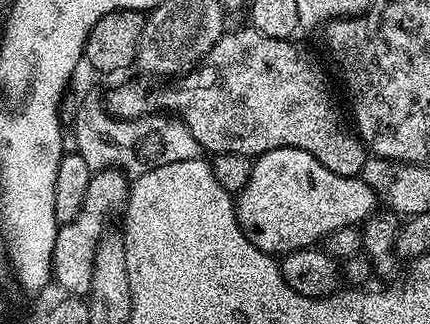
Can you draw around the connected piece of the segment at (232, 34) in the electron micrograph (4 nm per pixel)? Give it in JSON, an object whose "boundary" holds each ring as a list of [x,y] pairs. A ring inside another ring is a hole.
{"boundary":[[[250,28],[228,29],[195,69],[160,85],[163,86],[160,90],[151,90],[148,94],[145,87],[134,86],[131,82],[115,86],[105,94],[105,109],[112,117],[121,119],[170,112],[188,126],[200,151],[211,156],[240,154],[254,159],[273,148],[301,148],[301,152],[309,152],[309,156],[325,164],[329,172],[337,172],[337,176],[360,177],[369,157],[368,151],[349,129],[345,118],[343,123],[343,118],[331,99],[331,90],[327,87],[327,78],[323,75],[322,68],[315,63],[314,56],[297,43],[298,41],[286,38],[261,36],[261,32]]]}

